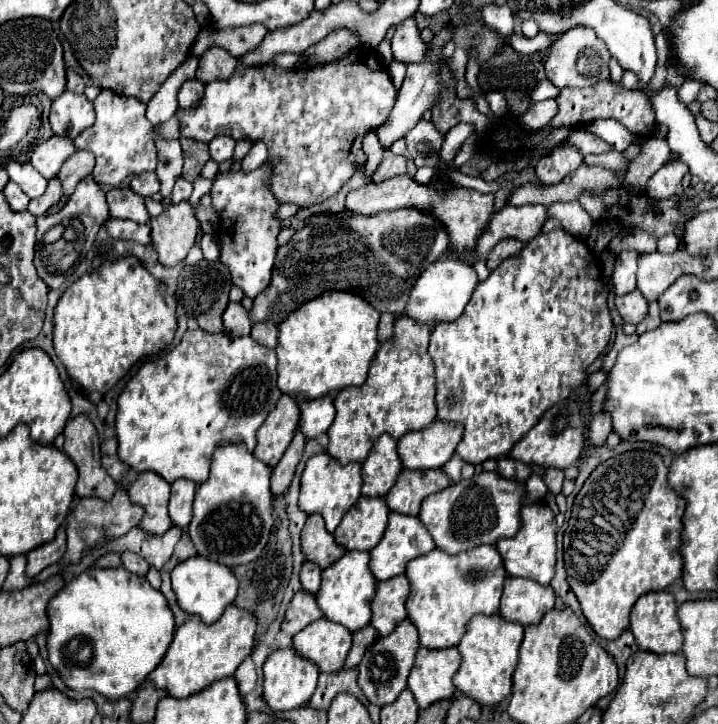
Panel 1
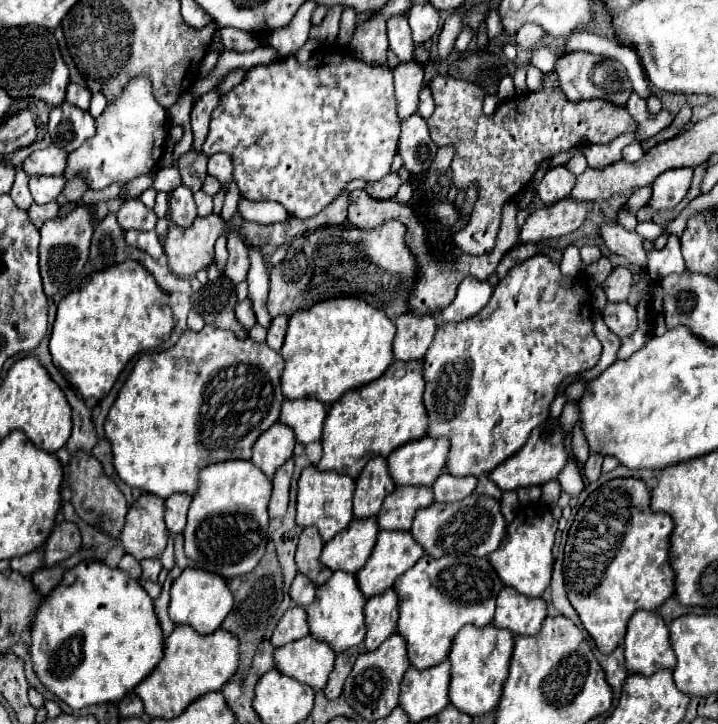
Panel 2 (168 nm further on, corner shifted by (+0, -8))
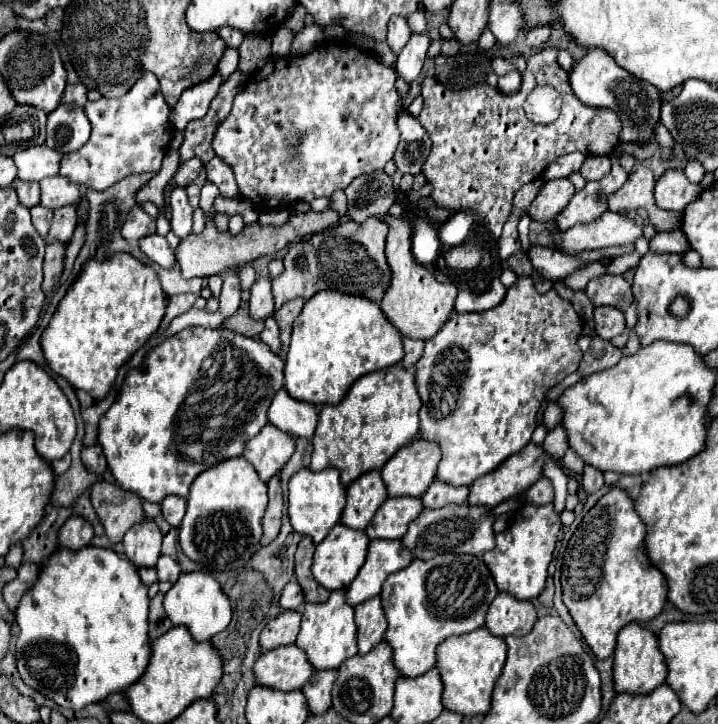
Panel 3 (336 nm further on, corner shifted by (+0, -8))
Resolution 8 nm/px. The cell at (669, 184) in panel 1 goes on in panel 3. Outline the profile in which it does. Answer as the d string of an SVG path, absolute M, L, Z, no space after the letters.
M666 170L654 186L654 200L656 206L662 210L672 210L672 212L684 212L686 204L696 200L700 196L700 186L692 184L684 170Z

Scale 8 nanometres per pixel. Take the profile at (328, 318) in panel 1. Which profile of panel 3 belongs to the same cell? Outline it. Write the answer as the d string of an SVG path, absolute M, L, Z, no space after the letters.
M318 292L304 304L298 320L292 326L292 340L288 346L284 366L284 380L286 380L284 388L296 400L304 400L310 404L338 404L346 396L348 388L360 376L394 366L402 358L404 358L402 334L394 324L388 322L388 318L384 316L382 308L376 302L366 300L362 296L350 296L340 292Z

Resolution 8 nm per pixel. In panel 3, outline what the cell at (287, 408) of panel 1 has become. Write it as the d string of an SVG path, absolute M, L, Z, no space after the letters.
M266 424L252 440L248 440L244 458L256 468L258 476L268 482L278 474L294 452L294 436Z

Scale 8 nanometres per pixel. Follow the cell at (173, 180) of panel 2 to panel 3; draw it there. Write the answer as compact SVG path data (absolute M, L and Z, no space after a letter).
M192 158L192 160L186 160L184 164L180 164L180 168L176 170L176 174L172 176L172 184L174 186L188 186L200 172L202 168L202 162L198 158Z

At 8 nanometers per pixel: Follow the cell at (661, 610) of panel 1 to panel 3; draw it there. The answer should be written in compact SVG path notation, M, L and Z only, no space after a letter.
M630 622L618 632L618 646L614 652L614 690L630 694L648 694L666 682L668 664L658 648L658 638L640 622Z

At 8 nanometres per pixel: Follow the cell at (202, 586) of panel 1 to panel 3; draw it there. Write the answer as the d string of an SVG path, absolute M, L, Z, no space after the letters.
M182 572L180 580L166 592L164 598L164 610L174 626L184 624L196 642L210 640L214 634L222 632L232 618L230 600L224 594L220 582L204 572Z

